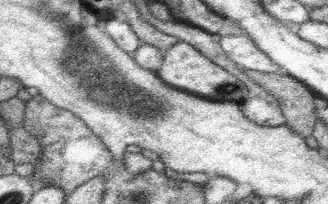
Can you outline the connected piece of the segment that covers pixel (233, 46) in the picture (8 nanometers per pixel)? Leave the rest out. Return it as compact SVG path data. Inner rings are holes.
M226 35L222 39L218 39L222 53L240 69L250 69L250 71L258 71L258 73L282 73L280 67L276 67L262 51L258 51L258 47L250 41L248 35Z

